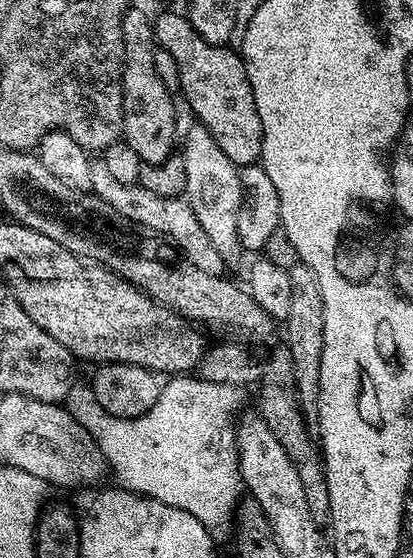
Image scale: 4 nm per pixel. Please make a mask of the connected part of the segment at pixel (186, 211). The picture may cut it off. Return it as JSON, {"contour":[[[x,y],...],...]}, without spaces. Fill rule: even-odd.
{"contour":[[[101,161],[91,164],[91,191],[97,197],[101,197],[101,201],[113,205],[113,209],[117,209],[121,217],[129,217],[129,221],[137,225],[153,229],[158,235],[166,235],[190,263],[197,265],[197,269],[205,269],[205,273],[214,275],[224,274],[225,268],[221,261],[221,253],[217,253],[213,241],[209,241],[205,229],[201,229],[201,221],[193,217],[193,209],[187,203],[186,198],[161,197],[149,189],[140,187],[138,183],[117,181],[117,177],[113,177],[113,173],[109,173],[109,169],[105,169]]]}

